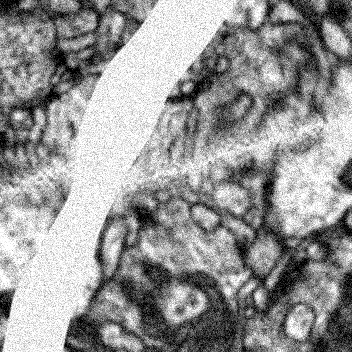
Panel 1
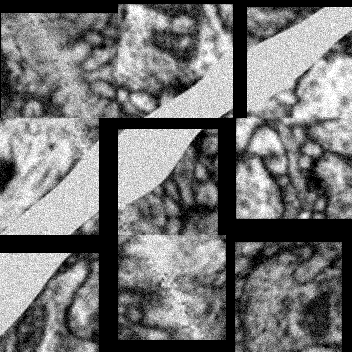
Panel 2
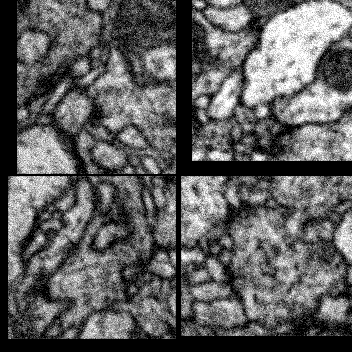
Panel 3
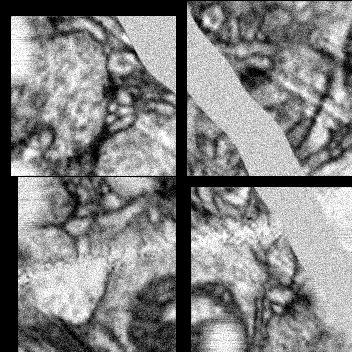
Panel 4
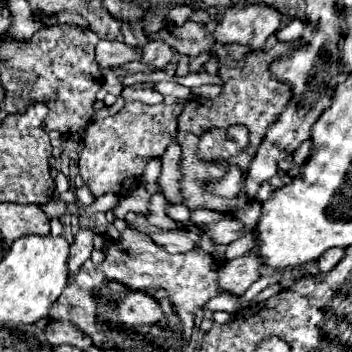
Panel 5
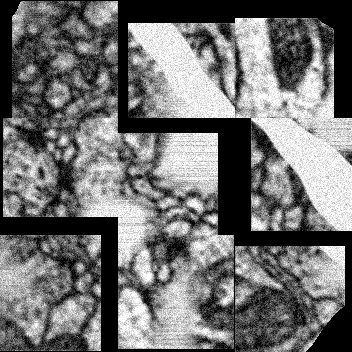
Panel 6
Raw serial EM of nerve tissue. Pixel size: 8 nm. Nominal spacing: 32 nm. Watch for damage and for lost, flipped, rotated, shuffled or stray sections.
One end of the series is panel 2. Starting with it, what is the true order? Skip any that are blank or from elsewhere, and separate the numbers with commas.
2, 6, 4, 5, 3, 1

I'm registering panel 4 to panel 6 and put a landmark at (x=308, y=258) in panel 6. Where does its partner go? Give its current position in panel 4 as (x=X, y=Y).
(x=290, y=337)

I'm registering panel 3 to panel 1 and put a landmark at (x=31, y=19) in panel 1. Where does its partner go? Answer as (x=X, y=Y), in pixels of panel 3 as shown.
(x=275, y=315)

